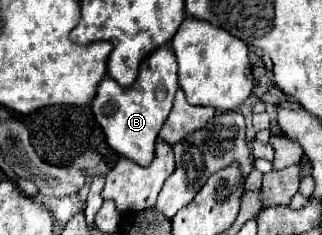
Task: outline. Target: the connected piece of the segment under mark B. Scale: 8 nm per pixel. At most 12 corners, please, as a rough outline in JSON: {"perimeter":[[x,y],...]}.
{"perimeter":[[169,43],[133,85],[105,77],[91,107],[107,143],[137,165],[153,159],[173,107]]}

